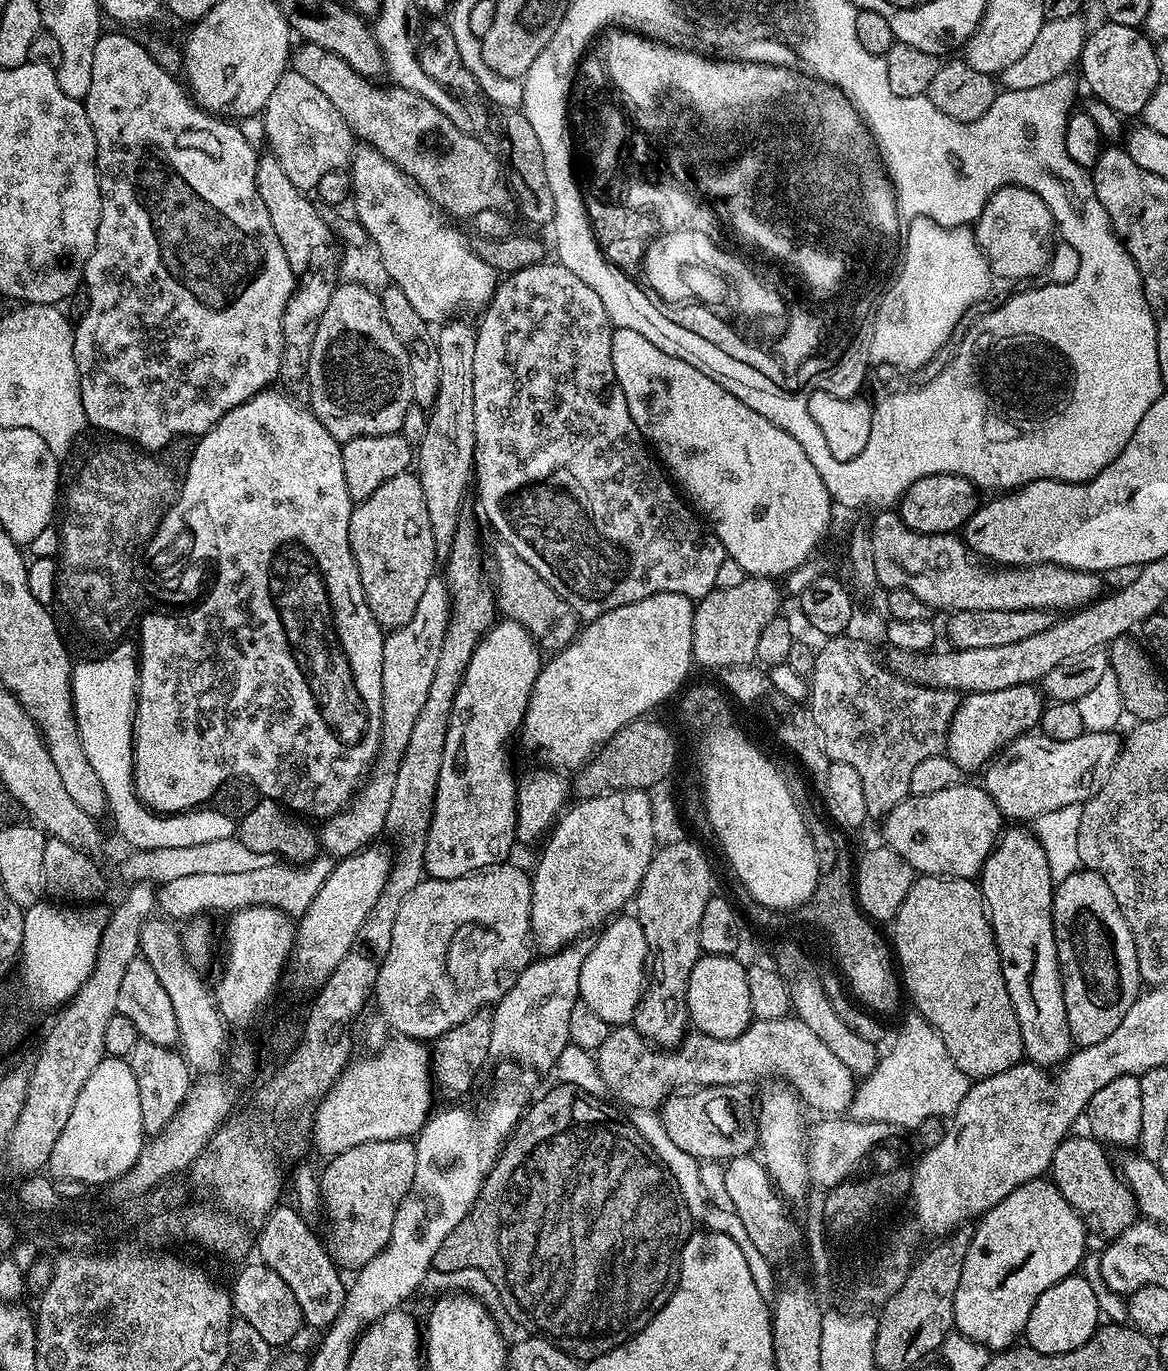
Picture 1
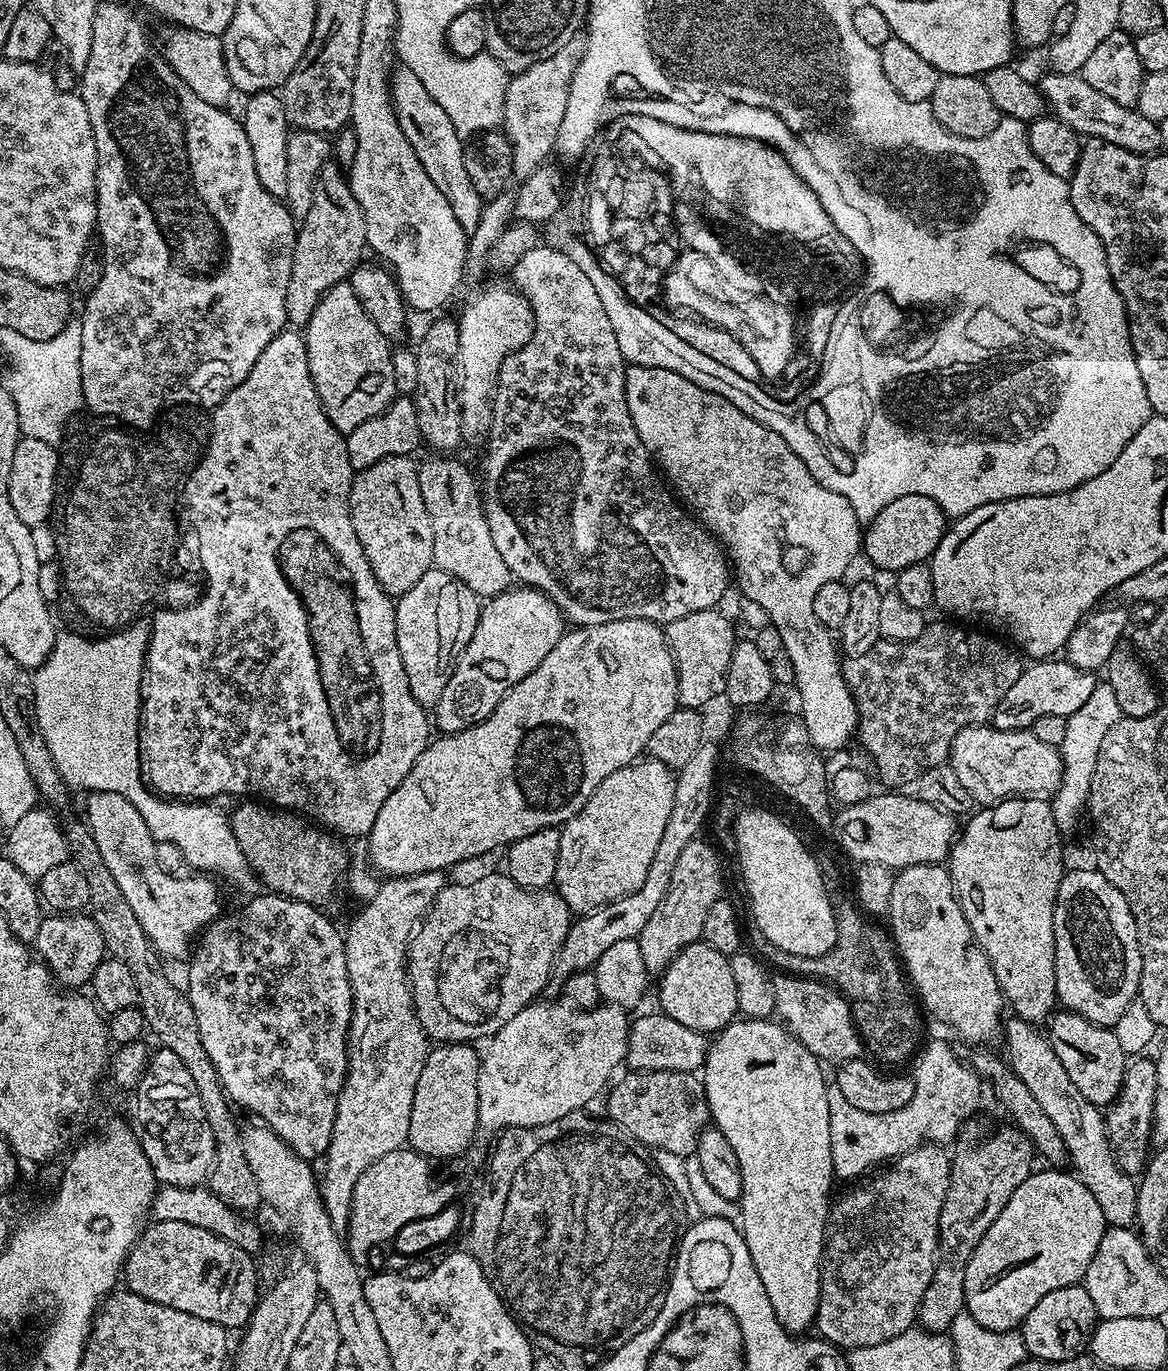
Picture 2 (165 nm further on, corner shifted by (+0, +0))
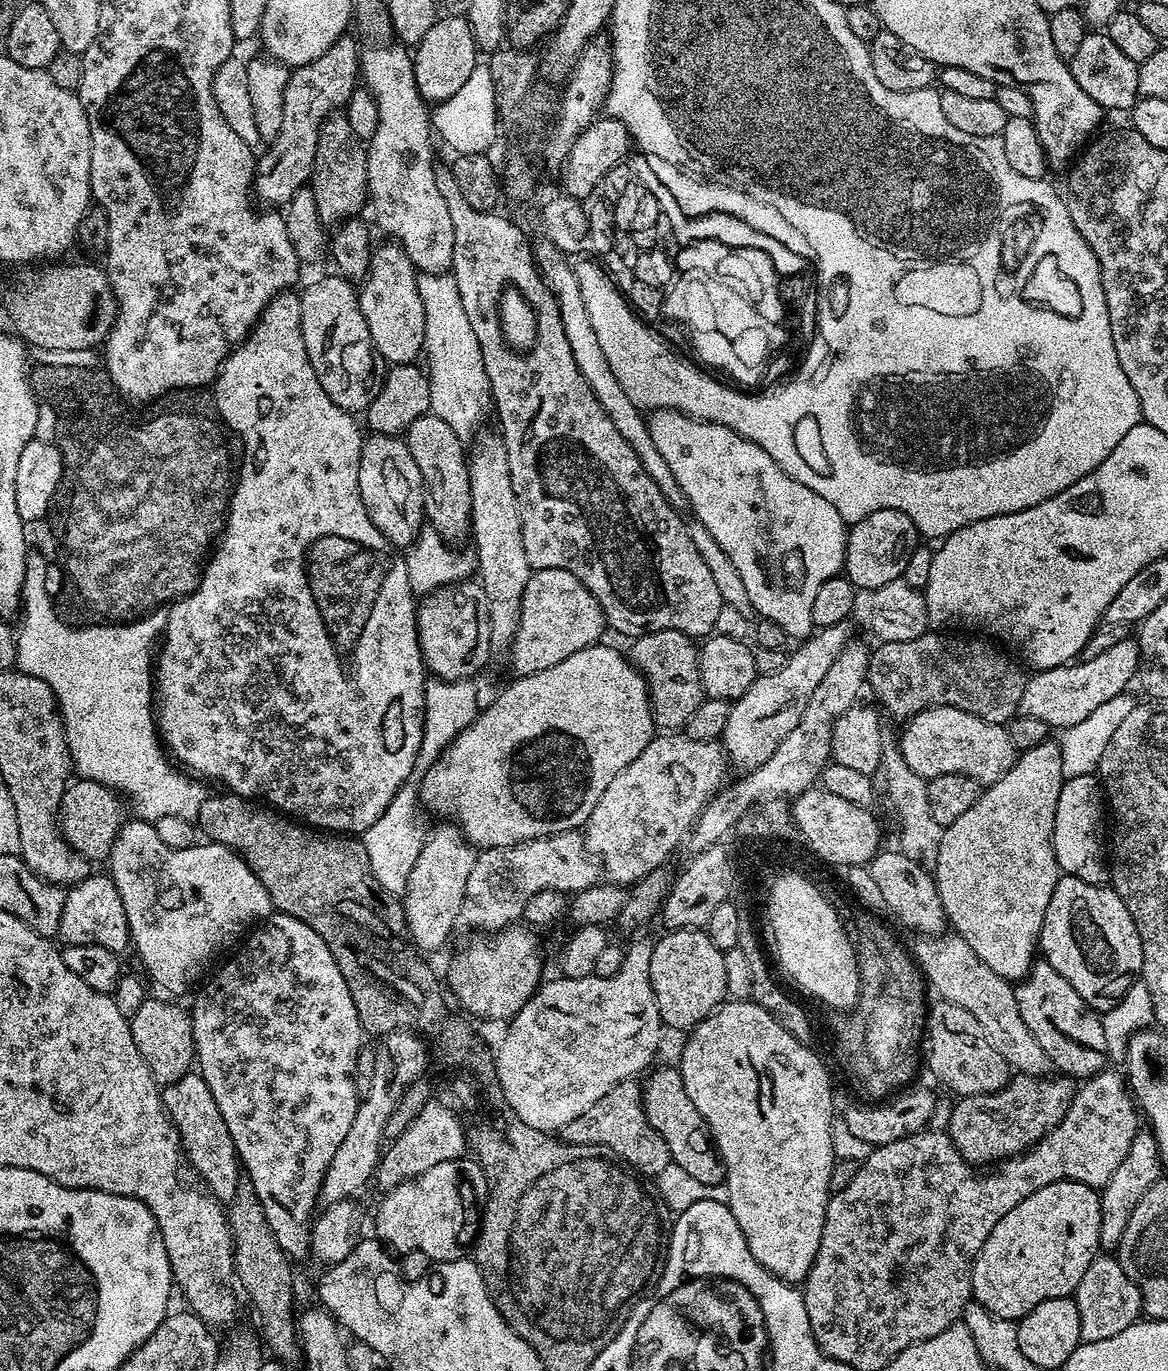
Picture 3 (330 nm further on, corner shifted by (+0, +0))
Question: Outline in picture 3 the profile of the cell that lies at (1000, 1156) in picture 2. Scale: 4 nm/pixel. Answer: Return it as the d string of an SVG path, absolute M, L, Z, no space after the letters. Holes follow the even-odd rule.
M1016 1074L1009 1079L1006 1086L997 1092L983 1092L977 1096L961 1096L951 1105L949 1122L946 1127L948 1137L954 1142L958 1154L973 1166L995 1166L1001 1160L1011 1160L1013 1156L1020 1155L1021 1152L1027 1152L1033 1148L1040 1140L1043 1140L1048 1133L1062 1122L1066 1114L1069 1103L1076 1095L1078 1087L1077 1081L1073 1077L1063 1074L1053 1075L1045 1074L1043 1076L1025 1076Z

